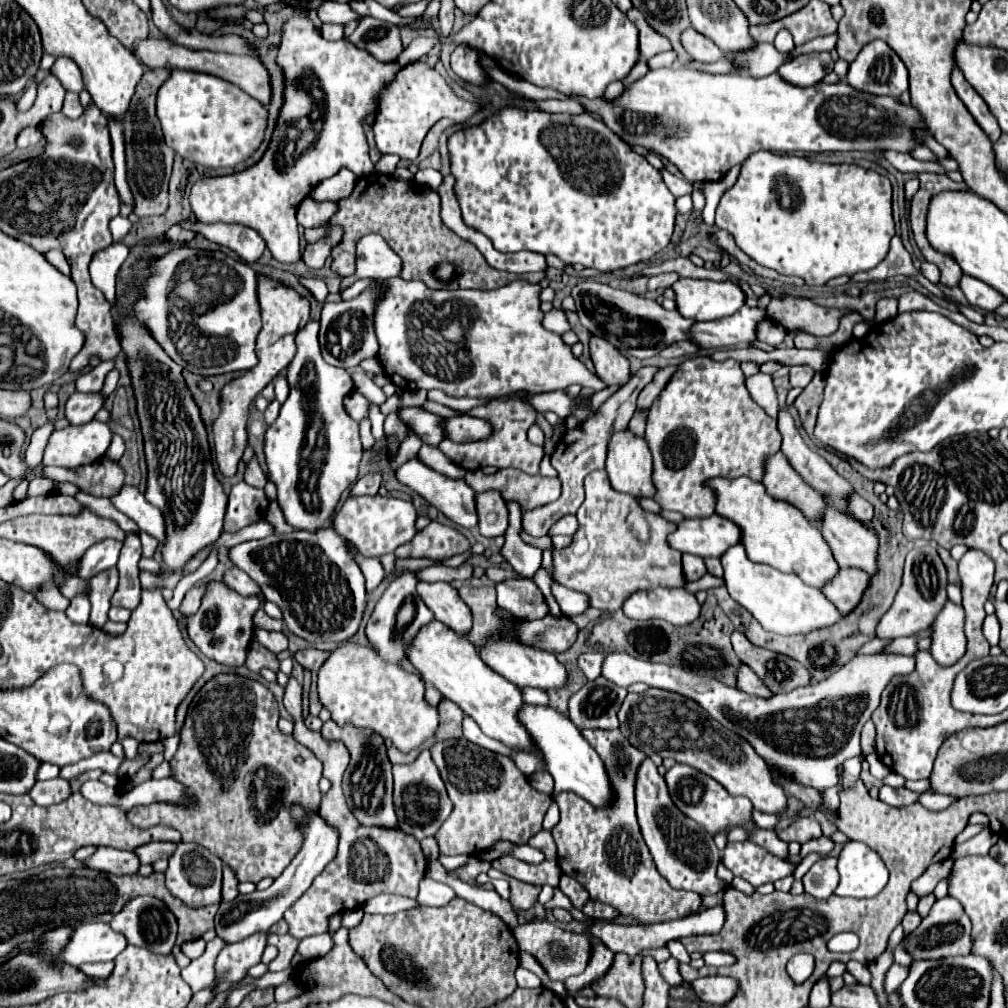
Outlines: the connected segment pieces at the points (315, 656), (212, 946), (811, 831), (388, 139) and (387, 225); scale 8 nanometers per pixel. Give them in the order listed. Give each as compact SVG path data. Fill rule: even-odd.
M308 648L308 650L296 652L294 658L298 660L298 664L302 664L306 670L312 672L312 678L316 682L316 670L320 670L320 664L328 658L328 652L318 650L318 648Z
M214 938L206 944L206 952L192 960L184 970L182 970L182 978L188 982L188 986L192 988L192 992L200 992L200 988L212 988L216 982L214 982L214 970L212 970L212 964L216 960L216 956L220 954L220 950L226 946L224 940L220 938Z
M802 818L802 820L798 820L798 822L794 822L792 826L788 826L788 828L784 828L784 830L780 830L778 832L778 836L784 840L784 842L792 842L792 840L796 840L796 842L800 842L800 844L804 844L804 842L808 842L810 838L816 838L816 836L820 836L822 832L820 832L820 824L814 820L814 818Z
M422 62L408 64L396 74L396 80L384 90L380 98L376 120L374 120L376 146L382 154L396 154L400 158L416 160L426 132L440 118L452 118L454 122L464 122L476 112L476 108L478 108L476 104L464 102L462 98L458 98L450 90L446 80L438 72L434 72L430 66Z
M386 174L362 176L356 180L352 194L344 200L338 200L338 210L334 216L318 228L306 230L326 230L340 226L344 230L342 240L332 248L331 269L341 277L352 276L356 270L356 244L368 232L384 236L388 246L402 258L402 278L404 280L422 280L428 288L476 288L476 290L494 290L500 286L518 280L516 274L494 270L486 264L484 256L476 246L458 238L452 230L440 220L440 196L436 190L414 188L412 180L400 180Z

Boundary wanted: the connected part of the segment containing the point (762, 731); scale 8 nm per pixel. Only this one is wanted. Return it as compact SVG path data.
M626 652L606 654L602 662L602 676L622 688L628 688L634 682L644 682L652 688L692 698L724 728L748 740L770 768L780 768L800 784L826 790L838 782L836 766L840 766L846 758L860 754L860 730L878 708L882 690L888 686L892 676L910 674L914 668L914 654L860 654L830 678L786 694L774 694L768 700L730 688L716 678L698 676L678 666L640 660Z

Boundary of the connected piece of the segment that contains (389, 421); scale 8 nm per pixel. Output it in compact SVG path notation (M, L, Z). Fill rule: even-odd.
M390 413L386 416L384 431L386 436L396 435L400 442L406 438L408 433L407 426L398 419L396 413Z

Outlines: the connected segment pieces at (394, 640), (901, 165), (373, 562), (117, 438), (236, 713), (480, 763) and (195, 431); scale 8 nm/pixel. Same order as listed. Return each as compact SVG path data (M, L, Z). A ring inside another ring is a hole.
M404 572L400 578L390 582L390 586L384 590L382 598L378 600L374 612L372 612L370 620L368 620L368 626L366 626L366 636L368 636L370 646L378 652L380 658L384 658L390 664L398 664L400 666L406 660L406 648L412 644L412 640L416 640L420 628L424 628L426 624L430 624L434 620L434 614L426 608L426 604L418 596L416 584L418 584L418 580L416 580L416 576L412 572ZM404 602L412 602L414 608L416 608L416 614L414 614L414 620L408 626L400 628L398 622L396 622L396 614L398 614L398 610L400 610L400 606Z
M880 152L896 170L900 172L946 172L942 166L938 166L936 162L920 162L914 160L910 154L902 154L902 152Z
M354 552L356 560L360 560L360 568L366 576L366 590L372 592L384 578L384 570L382 570L382 564L378 562L378 558L366 558L366 556L360 556L358 552Z
M112 434L112 444L110 444L110 448L106 450L106 454L108 454L110 458L114 458L114 460L120 460L120 456L124 454L124 440L122 440L120 434Z
M220 674L206 682L188 708L180 736L182 742L170 760L170 770L172 778L192 792L196 804L150 804L144 808L132 808L126 812L128 820L138 828L150 828L156 824L176 828L182 834L182 842L208 848L224 864L232 866L240 882L256 884L264 876L278 878L302 844L302 836L290 820L288 806L292 802L300 802L308 808L320 806L318 780L322 778L322 762L310 748L298 744L290 734L284 734L278 728L278 704L272 692L260 682L234 674ZM296 756L304 756L304 762L298 764Z
M464 738L438 742L430 752L454 804L452 814L436 832L442 854L480 854L500 838L526 844L528 838L542 830L542 820L552 798L536 792L514 760L488 752Z
M120 312L118 334L122 350L128 356L144 434L148 462L146 500L164 516L166 540L160 550L164 566L170 572L180 572L186 568L192 556L220 538L228 498L214 476L208 434L200 420L200 412L184 384L182 366L168 358L168 354L152 340L148 330L134 316L126 322Z

